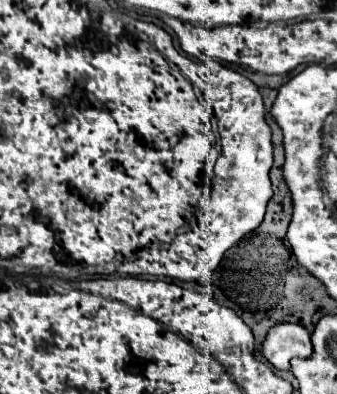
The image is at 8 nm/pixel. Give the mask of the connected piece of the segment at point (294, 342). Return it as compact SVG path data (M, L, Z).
M278 324L274 326L262 348L268 362L278 370L290 370L292 356L310 358L314 352L310 334L300 324Z

